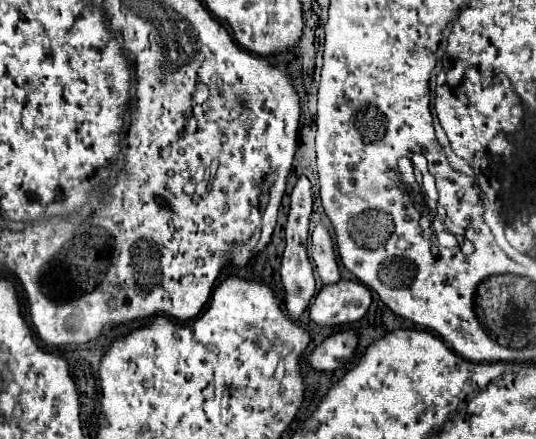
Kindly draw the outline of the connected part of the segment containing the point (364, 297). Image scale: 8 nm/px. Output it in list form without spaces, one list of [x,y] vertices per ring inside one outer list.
[[[341,279],[337,285],[327,285],[317,293],[309,309],[309,319],[323,327],[347,325],[359,321],[369,305],[371,293],[365,285]]]

